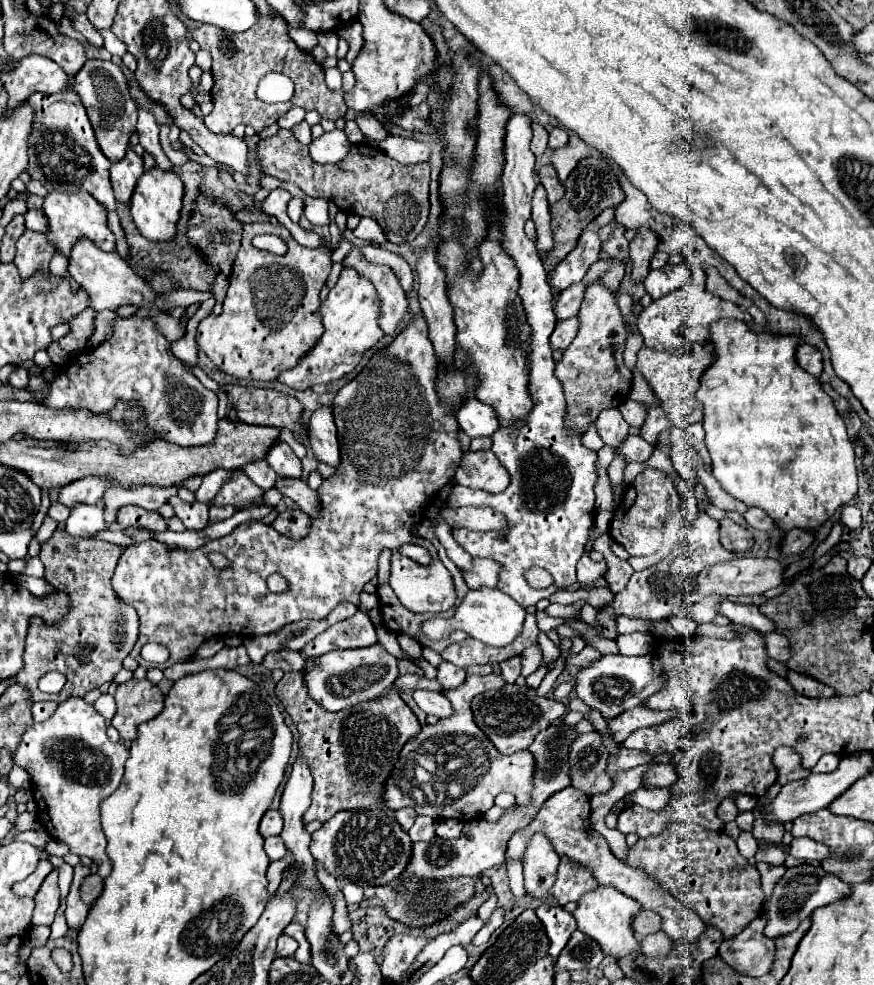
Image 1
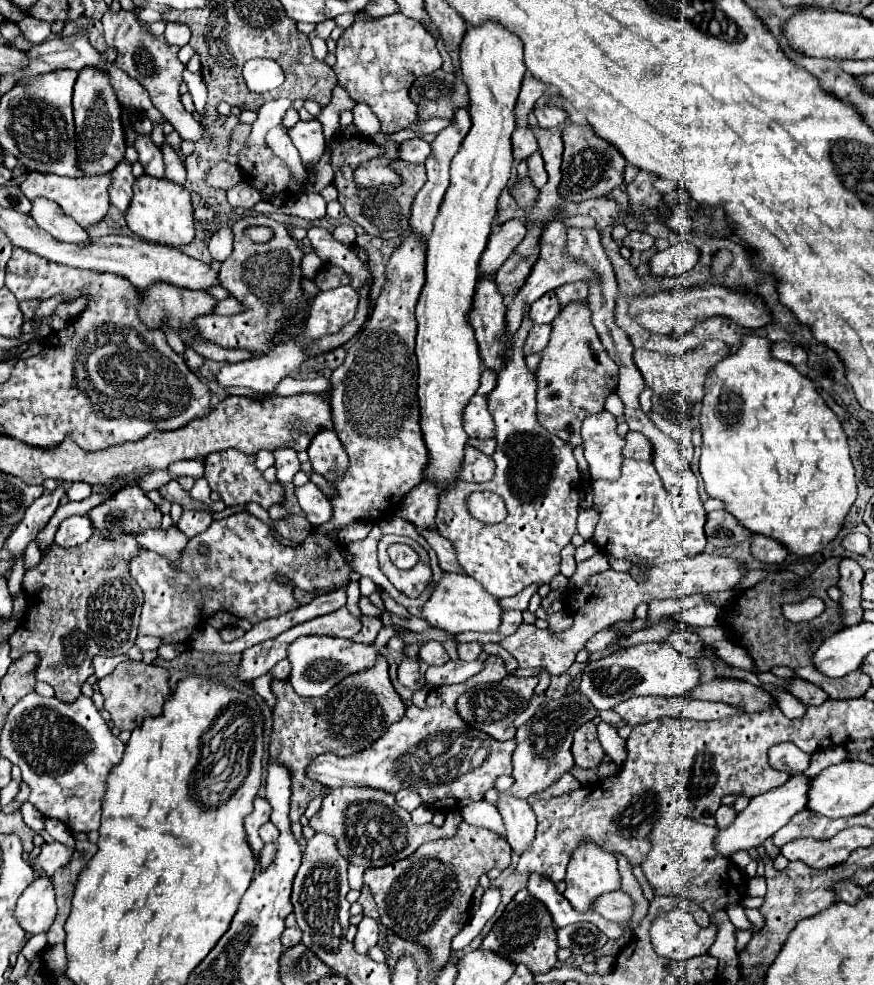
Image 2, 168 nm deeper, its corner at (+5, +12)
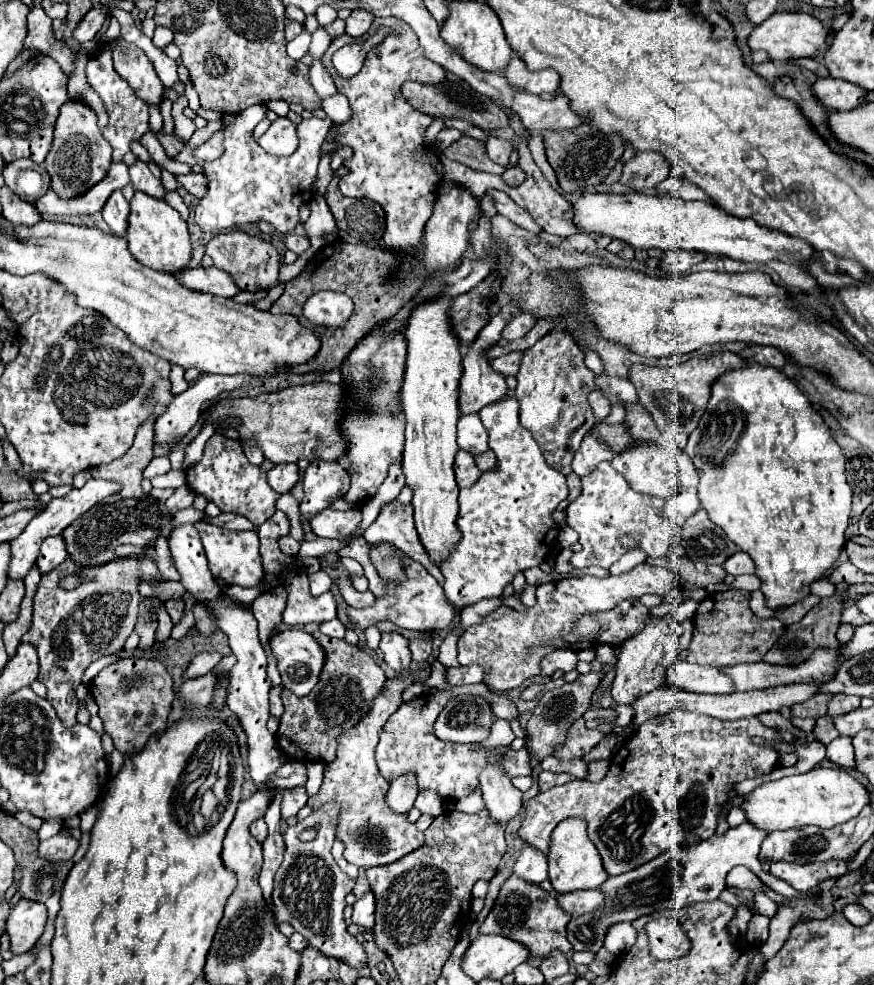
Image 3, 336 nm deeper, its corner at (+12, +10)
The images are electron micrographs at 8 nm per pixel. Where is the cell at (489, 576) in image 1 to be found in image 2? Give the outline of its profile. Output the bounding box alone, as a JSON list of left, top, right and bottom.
[417,528,461,572]

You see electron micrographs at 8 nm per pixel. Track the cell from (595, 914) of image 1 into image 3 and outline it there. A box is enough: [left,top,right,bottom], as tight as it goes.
[548,818,608,894]

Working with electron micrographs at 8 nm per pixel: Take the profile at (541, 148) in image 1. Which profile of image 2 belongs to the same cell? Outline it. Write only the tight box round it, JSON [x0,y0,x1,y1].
[511,128,537,160]

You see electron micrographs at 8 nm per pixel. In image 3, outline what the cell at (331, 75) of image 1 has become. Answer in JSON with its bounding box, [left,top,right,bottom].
[288,30,312,60]

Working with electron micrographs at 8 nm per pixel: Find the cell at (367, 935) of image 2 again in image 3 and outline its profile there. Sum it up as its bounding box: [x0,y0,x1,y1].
[352,892,374,930]

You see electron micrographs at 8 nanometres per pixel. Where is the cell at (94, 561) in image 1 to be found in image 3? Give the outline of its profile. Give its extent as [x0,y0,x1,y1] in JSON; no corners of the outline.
[22,556,140,724]

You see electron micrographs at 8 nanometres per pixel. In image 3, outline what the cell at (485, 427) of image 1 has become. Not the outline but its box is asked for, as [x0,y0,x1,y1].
[458,414,488,454]

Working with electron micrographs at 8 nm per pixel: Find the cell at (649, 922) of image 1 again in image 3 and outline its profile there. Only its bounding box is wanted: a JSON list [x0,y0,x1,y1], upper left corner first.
[558,890,606,916]

